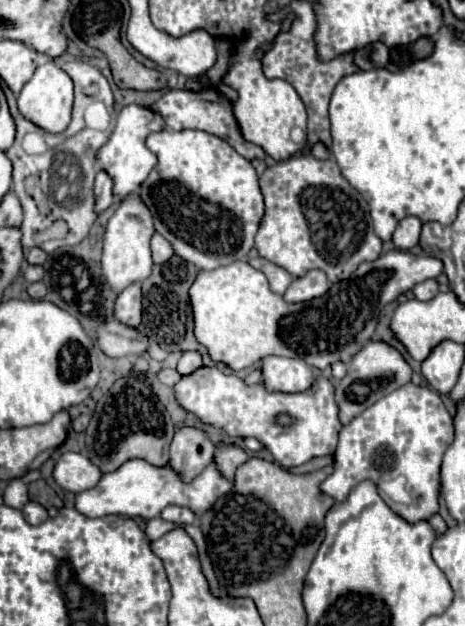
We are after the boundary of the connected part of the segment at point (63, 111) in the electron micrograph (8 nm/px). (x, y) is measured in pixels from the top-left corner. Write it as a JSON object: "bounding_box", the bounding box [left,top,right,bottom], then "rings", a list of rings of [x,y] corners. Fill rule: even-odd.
{"bounding_box":[17,61,73,133],"rings":[[[47,61],[37,67],[33,77],[25,83],[17,97],[17,105],[21,115],[33,125],[41,127],[47,133],[63,133],[71,121],[71,105],[73,105],[73,81],[71,77],[59,69],[53,61]]]}

